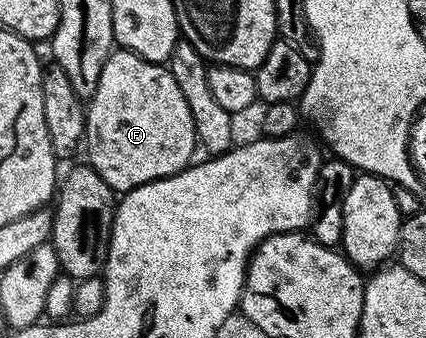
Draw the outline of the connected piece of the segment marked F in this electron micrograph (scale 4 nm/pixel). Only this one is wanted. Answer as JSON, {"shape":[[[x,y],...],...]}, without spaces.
{"shape":[[[115,49],[104,64],[104,72],[100,72],[100,84],[96,84],[96,92],[89,98],[85,112],[84,154],[86,150],[90,167],[100,172],[114,191],[134,190],[157,178],[171,178],[191,165],[190,157],[196,151],[192,112],[188,112],[188,100],[184,100],[165,65],[144,60],[130,50]]]}

